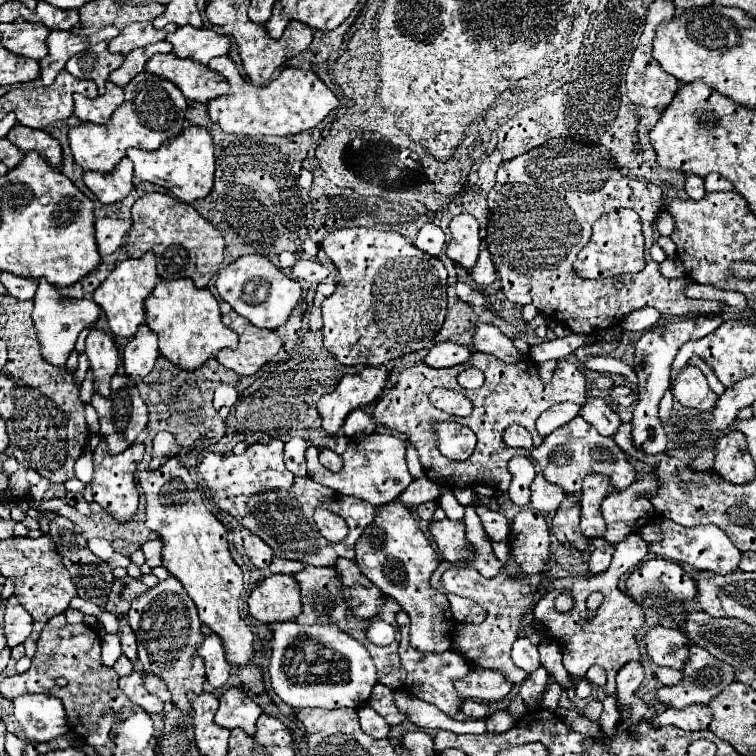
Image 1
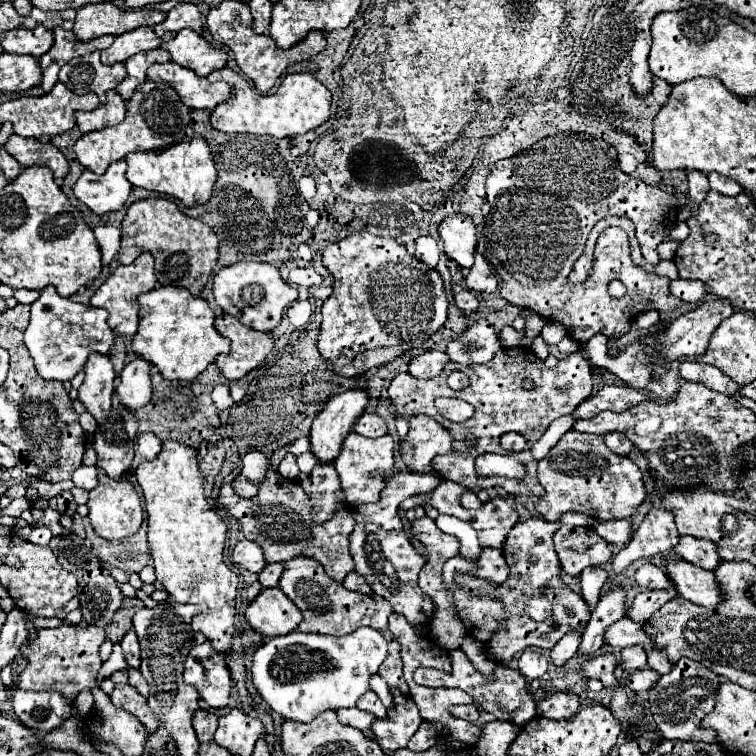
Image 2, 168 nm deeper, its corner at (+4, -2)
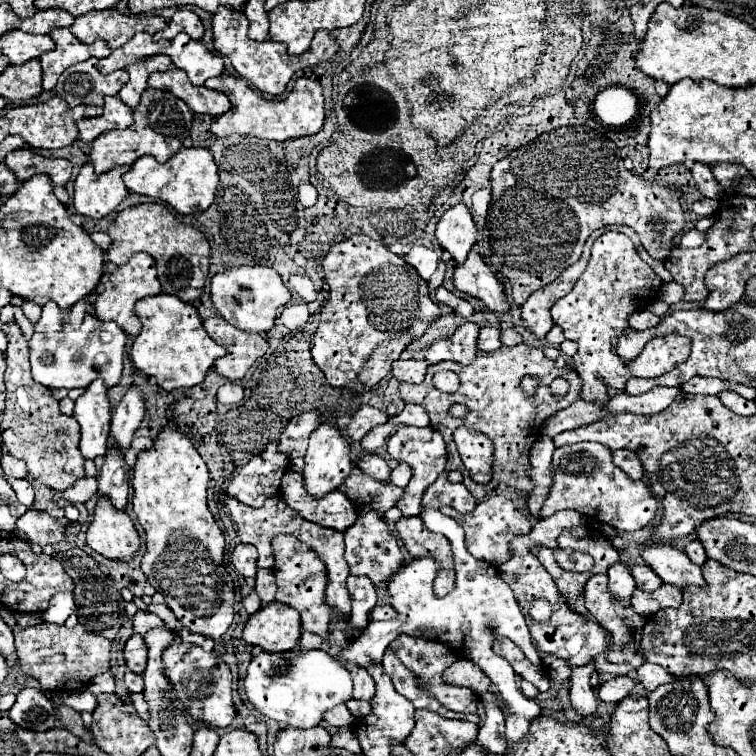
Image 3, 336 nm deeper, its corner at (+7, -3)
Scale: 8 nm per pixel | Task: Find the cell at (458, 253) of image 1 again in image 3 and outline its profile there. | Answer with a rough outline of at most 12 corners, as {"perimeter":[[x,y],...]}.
{"perimeter":[[464,203],[438,221],[436,239],[456,263],[476,243],[476,223]]}

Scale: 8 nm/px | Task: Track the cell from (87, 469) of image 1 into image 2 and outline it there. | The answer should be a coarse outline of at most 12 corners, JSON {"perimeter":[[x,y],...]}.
{"perimeter":[[79,466],[73,482],[79,488],[93,490],[97,486],[97,468]]}

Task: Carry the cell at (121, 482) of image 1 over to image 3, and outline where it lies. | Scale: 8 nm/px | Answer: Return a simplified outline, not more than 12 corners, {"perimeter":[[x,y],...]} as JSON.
{"perimeter":[[100,497],[86,543],[130,561],[140,537],[126,511]]}

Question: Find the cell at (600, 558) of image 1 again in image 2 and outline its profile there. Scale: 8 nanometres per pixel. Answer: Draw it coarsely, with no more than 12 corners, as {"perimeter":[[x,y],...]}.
{"perimeter":[[603,566],[581,572],[581,594],[591,610],[607,580]]}

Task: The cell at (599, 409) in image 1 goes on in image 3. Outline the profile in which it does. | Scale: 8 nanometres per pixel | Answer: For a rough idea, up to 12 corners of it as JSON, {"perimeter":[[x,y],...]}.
{"perimeter":[[612,451],[614,465],[632,481],[644,477],[642,463],[634,451]]}

